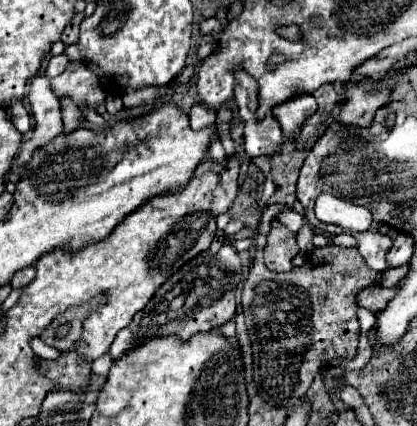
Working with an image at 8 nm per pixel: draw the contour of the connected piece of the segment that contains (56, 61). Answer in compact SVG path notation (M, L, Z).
M62 53L62 55L56 55L56 57L52 57L52 59L50 59L50 63L48 63L48 69L46 69L46 75L52 79L52 77L60 75L60 73L62 73L62 69L66 69L66 65L70 65L70 59L68 59L68 55L66 55L66 53Z

